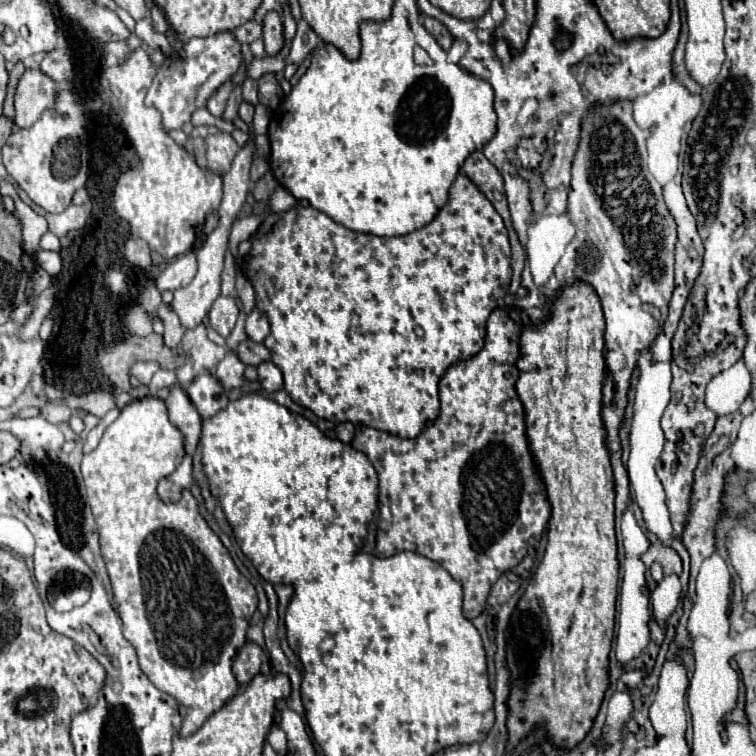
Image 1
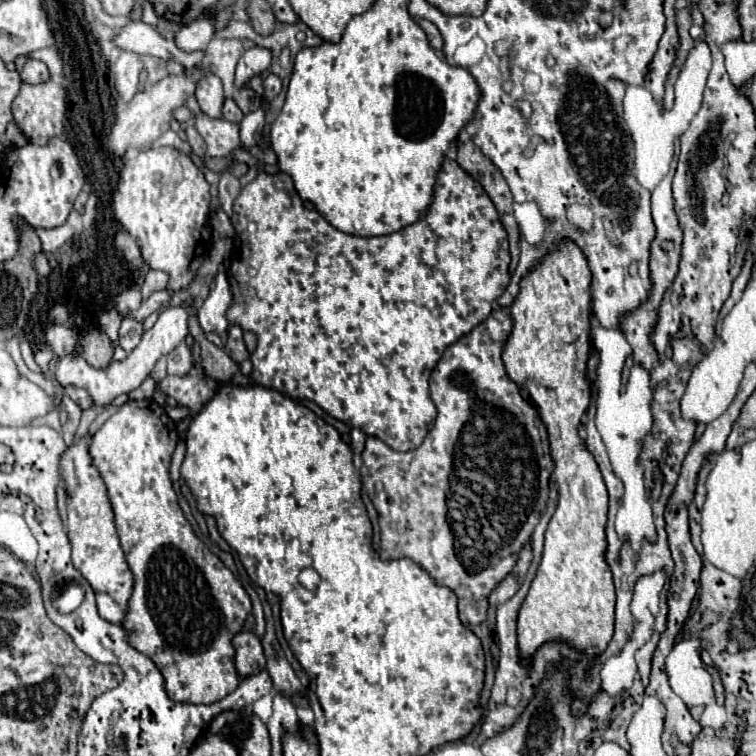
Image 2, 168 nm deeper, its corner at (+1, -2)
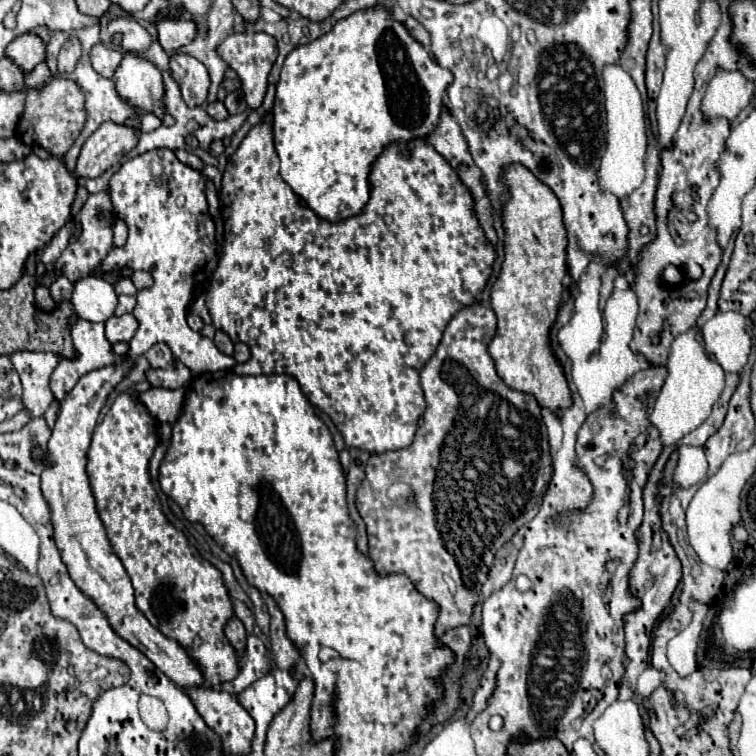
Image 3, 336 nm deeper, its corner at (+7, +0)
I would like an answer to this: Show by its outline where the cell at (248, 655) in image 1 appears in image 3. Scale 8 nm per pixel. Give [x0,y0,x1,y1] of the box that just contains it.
[224,617,246,657]

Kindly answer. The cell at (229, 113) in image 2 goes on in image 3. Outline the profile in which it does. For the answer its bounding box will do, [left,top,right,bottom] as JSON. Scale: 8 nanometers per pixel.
[206,101,228,119]

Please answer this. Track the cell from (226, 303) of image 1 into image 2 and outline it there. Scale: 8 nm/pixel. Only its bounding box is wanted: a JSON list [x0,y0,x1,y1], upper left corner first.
[198,271,232,335]

